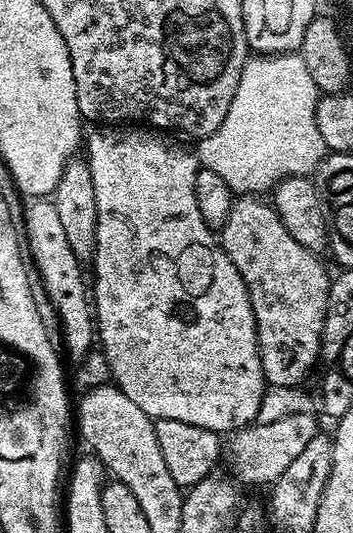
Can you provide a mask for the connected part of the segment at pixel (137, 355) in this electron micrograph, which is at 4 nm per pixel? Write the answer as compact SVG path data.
M103 124L95 130L91 135L85 138L85 157L89 168L93 172L93 196L97 196L97 244L95 245L95 256L93 259L93 267L95 266L95 282L93 278L93 317L97 323L97 342L103 345L103 354L107 357L107 366L111 369L114 385L119 387L121 392L125 392L125 396L129 396L129 400L133 400L133 404L137 404L137 408L141 408L141 412L145 412L150 418L164 418L165 420L182 420L184 424L197 424L197 428L209 428L216 432L234 432L242 430L243 427L252 425L255 422L257 412L261 408L261 400L265 389L265 379L263 377L263 365L261 364L261 356L259 355L259 341L257 340L257 328L255 327L255 317L253 316L253 304L249 300L249 292L245 280L241 276L241 272L237 272L237 268L233 264L233 260L229 260L229 256L224 252L222 245L211 243L213 232L205 224L205 220L201 220L201 212L197 208L197 192L195 185L197 184L197 172L201 169L199 159L194 153L191 154L179 142L174 142L174 137L168 136L166 133L160 132L155 128L148 128L143 124Z

